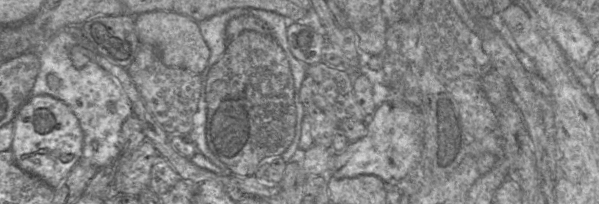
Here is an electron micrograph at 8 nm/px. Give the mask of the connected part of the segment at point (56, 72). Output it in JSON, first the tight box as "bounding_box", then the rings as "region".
{"bounding_box":[31,26,133,168],"region":[[[69,26],[68,28],[59,31],[40,50],[38,50],[38,55],[39,55],[39,59],[40,59],[40,69],[39,69],[38,75],[36,77],[36,81],[34,83],[34,86],[32,88],[31,96],[49,95],[51,97],[54,97],[54,98],[62,101],[71,109],[71,111],[75,114],[75,116],[79,120],[81,129],[82,129],[83,134],[84,134],[83,151],[82,151],[81,159],[85,160],[86,162],[90,162],[91,164],[95,165],[98,168],[101,168],[103,166],[110,164],[113,160],[118,158],[118,156],[120,155],[121,128],[122,128],[124,121],[129,116],[133,115],[132,106],[131,106],[130,99],[128,98],[127,94],[125,93],[124,89],[122,88],[120,83],[117,81],[117,79],[114,76],[112,76],[110,73],[108,73],[106,70],[101,68],[98,64],[96,64],[93,61],[89,61],[82,68],[75,68],[74,67],[74,65],[71,61],[71,58],[70,58],[70,50],[76,45],[82,46],[82,47],[88,49],[89,51],[91,51],[92,53],[97,53],[95,46],[88,39],[86,39],[84,37],[83,32],[81,30],[81,26]]]}

